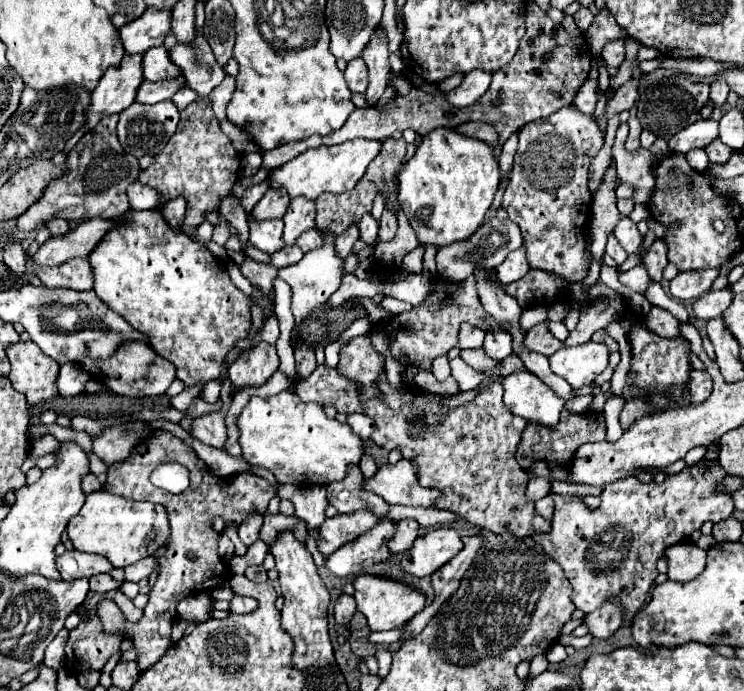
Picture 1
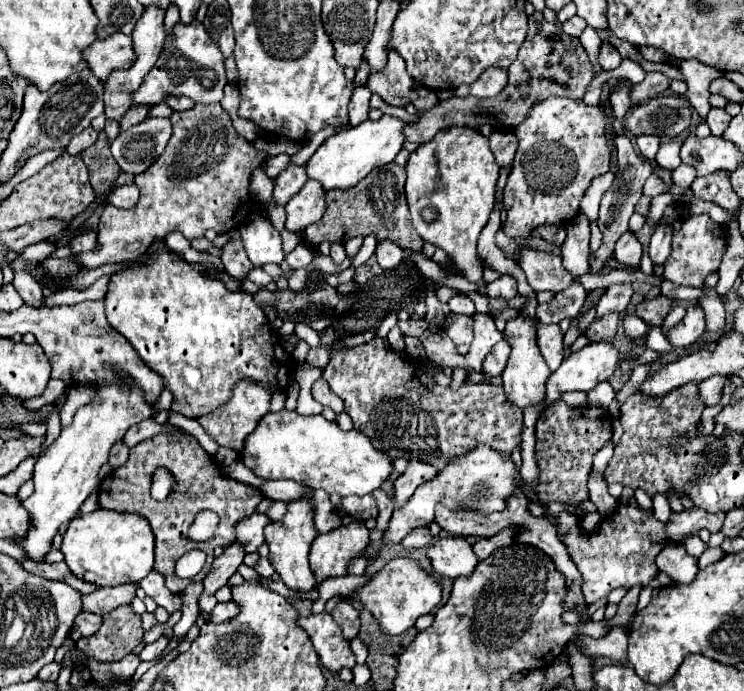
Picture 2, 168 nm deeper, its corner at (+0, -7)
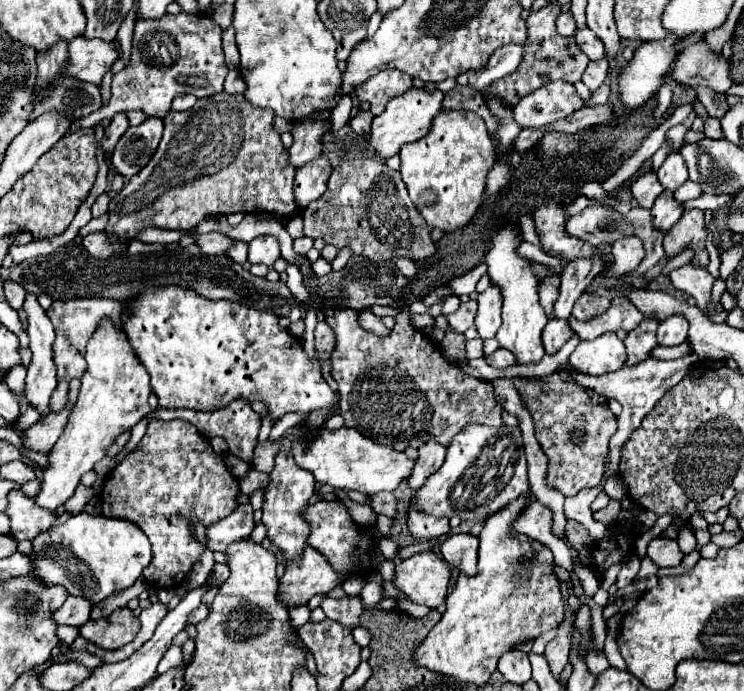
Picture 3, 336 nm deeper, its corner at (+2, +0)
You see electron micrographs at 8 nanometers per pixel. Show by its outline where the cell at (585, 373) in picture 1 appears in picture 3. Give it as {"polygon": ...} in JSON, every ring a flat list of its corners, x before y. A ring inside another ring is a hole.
{"polygon":[[604,333,594,341,580,341,568,363,580,373,604,375,624,367,626,347,616,333]]}

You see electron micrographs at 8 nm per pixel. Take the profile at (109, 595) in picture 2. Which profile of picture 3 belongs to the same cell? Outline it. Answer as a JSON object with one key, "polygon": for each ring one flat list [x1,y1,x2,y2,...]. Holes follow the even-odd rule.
{"polygon":[[68,597,66,603,54,611,54,623,58,625,74,625,80,627,90,617,90,603,82,597]]}

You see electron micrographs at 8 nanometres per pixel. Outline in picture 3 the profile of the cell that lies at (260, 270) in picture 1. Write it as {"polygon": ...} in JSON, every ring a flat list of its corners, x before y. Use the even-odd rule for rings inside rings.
{"polygon":[[186,231,186,235,192,235,196,239,196,245,204,255,224,255,224,251,232,245,232,239,222,233,206,233,200,235,196,231]]}

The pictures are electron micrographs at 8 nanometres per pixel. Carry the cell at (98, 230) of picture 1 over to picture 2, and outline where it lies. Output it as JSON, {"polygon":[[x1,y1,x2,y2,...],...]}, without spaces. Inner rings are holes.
{"polygon":[[196,104,192,110,184,110,184,112,176,112,176,114,172,114,170,116,170,122,172,122,172,128,174,128,174,134,172,134,172,138,170,138,170,142,168,142,168,146,166,146,166,150,164,150,164,154,144,172,144,174,140,174,140,176,136,176,134,178,134,184,140,188,140,202,138,202,138,206,134,208,134,210,122,210,122,208,116,208,116,206,112,206,112,204,108,204,106,208,104,208,104,212,102,212,102,216,100,216,100,222,98,222,98,240,96,240,96,250,88,250,88,252,84,252,84,254,74,254,74,256,70,256,70,258,76,258,76,262,80,262,80,266,84,266,84,268,98,268,98,266,102,266,102,264,120,264,120,262,128,262,128,260,136,260,140,254,144,254,146,250,148,250,148,246,156,240,156,238,164,238,168,232,172,232,172,230,178,230,178,232,182,232,188,240,196,240,196,238,200,238,200,236,204,236,204,232,206,230,216,230,216,232,228,232,228,230,232,230,232,228,236,228,246,216,248,216,248,202,250,202,250,192,248,192,248,178,250,178,250,172,254,170,254,168,260,168,260,166,264,166,264,160,268,158,264,152,260,152,260,150,256,150,256,148,252,148,250,146,250,142,248,140,244,140,244,138,238,138,236,136,236,130,232,128,232,124,230,124,230,118,228,118,228,114,222,110,222,106,220,104]]}

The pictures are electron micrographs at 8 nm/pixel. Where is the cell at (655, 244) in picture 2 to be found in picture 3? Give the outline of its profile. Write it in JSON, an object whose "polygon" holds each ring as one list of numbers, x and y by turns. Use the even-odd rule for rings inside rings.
{"polygon":[[664,191,664,193,656,199,656,203,654,203,654,207,652,207,650,211,652,211,652,221,654,221,654,225,656,225,658,229,662,229,662,231,668,231,674,223,678,223,678,219,680,219,682,213,684,213,684,207,674,199,672,191]]}

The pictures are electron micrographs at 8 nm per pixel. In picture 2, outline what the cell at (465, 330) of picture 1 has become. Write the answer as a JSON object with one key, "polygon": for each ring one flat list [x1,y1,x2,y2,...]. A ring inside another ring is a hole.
{"polygon":[[448,314,444,322,446,334,452,338,456,346,460,344,470,344,474,334,472,334,472,316,462,316,462,314]]}

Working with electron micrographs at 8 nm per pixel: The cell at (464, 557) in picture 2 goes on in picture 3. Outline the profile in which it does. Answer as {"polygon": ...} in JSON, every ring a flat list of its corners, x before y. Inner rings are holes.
{"polygon":[[460,533,460,535,452,535,450,539,446,539,440,547,440,553,444,557,444,561,452,567,456,567,458,571,466,573,466,575,476,575,478,567,478,537,472,537,468,533]]}

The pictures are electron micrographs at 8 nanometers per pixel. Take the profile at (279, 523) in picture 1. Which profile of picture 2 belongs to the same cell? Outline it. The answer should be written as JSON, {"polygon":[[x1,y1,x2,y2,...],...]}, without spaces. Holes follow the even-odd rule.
{"polygon":[[252,514,238,522,236,540,244,544,246,552,256,552,264,542,264,526,268,526,270,518,266,514]]}

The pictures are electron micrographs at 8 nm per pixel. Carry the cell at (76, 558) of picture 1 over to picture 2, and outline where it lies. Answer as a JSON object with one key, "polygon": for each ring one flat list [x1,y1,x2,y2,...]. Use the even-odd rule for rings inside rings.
{"polygon":[[22,560,22,566,24,566,24,570,32,572,32,574,38,574,42,578,48,578,48,580,64,580,66,576,72,576,72,572,68,570,66,562,58,562,58,564,48,564,48,562,34,564,32,560]]}

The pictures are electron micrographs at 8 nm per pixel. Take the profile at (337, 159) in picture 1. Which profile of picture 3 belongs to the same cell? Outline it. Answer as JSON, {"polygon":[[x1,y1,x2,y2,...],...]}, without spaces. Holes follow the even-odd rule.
{"polygon":[[410,87,410,91,406,91,402,97,394,97,386,105,386,111,382,115,374,117,374,121,372,121,372,135,366,141,368,147,370,147,370,151,376,157,388,159,388,157,396,155,402,145,426,137,430,133,434,117,442,109,442,105,440,105,442,99,444,99,442,91,438,91,438,89,426,91,426,89,418,89,418,87]]}

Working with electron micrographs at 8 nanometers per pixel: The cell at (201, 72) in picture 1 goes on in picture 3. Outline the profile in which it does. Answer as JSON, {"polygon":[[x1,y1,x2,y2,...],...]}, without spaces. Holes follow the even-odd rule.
{"polygon":[[204,13,162,15,162,19,138,19,132,35,132,53,128,65,112,79,110,103,96,113,78,119,68,133,80,127,94,127,100,119,110,119,118,111,144,111,146,117,164,119,172,107,172,99,182,93,192,93,198,99,222,91,228,75,222,51,222,29],[158,37,158,41,156,41],[140,61,140,69,138,69],[142,71,142,75,140,75]]}

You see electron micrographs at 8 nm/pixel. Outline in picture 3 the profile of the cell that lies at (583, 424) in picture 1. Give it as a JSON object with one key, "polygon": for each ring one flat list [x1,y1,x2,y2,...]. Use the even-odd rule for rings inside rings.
{"polygon":[[558,373,542,377,540,383,514,377,514,387,532,415,536,439,550,461,548,487,558,489,562,495,576,495,584,487,596,487,602,481,608,439,616,431,616,417,608,407,608,399,596,391,562,381]]}

